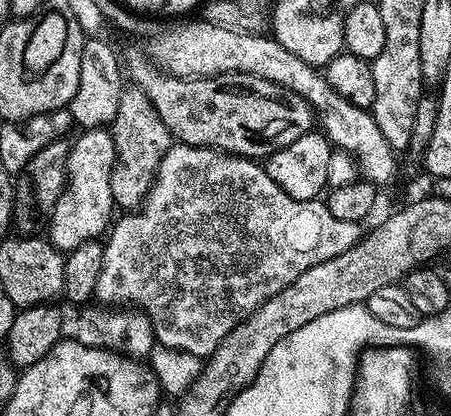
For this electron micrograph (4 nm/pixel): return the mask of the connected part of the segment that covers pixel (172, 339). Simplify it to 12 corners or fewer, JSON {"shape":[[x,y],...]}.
{"shape":[[176,142],[95,299],[206,357],[364,228]]}

